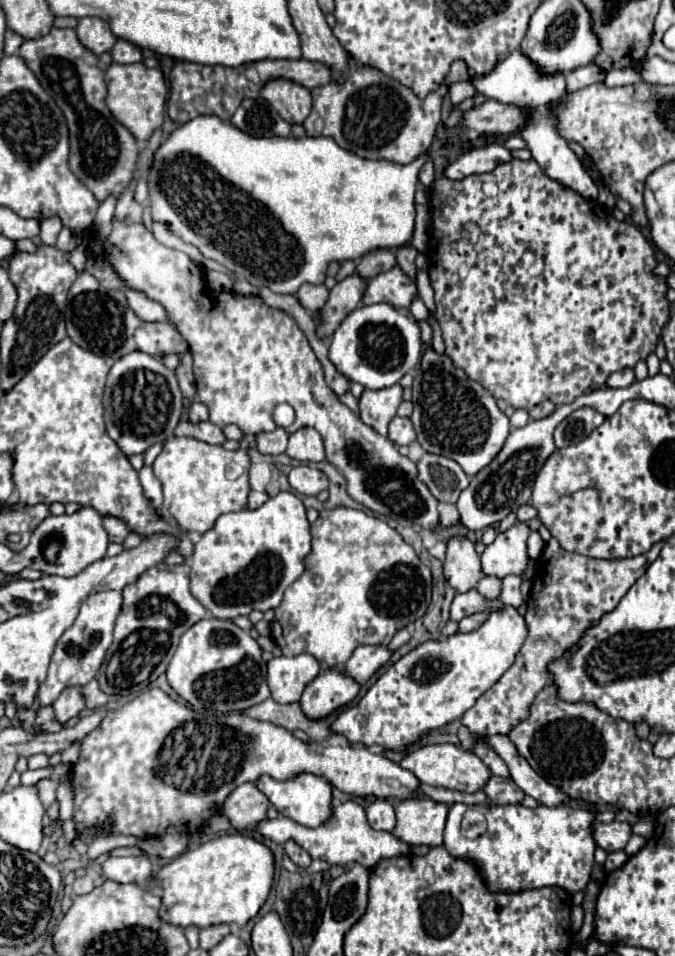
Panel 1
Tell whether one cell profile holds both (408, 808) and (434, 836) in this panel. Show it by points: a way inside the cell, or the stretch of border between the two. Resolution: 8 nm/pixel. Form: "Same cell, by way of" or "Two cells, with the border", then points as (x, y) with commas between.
Same cell, by way of (430, 836)

